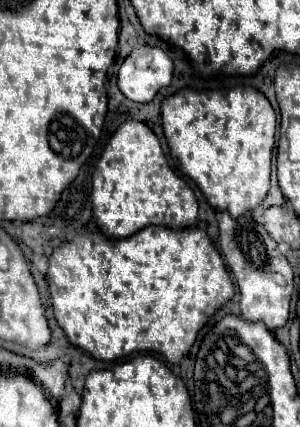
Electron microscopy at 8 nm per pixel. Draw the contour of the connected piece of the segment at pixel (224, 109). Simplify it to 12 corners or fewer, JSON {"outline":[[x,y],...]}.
{"outline":[[250,86],[162,104],[169,156],[234,220],[270,188],[276,114]]}

